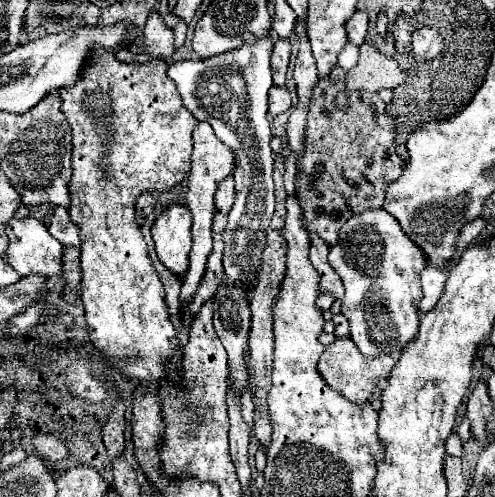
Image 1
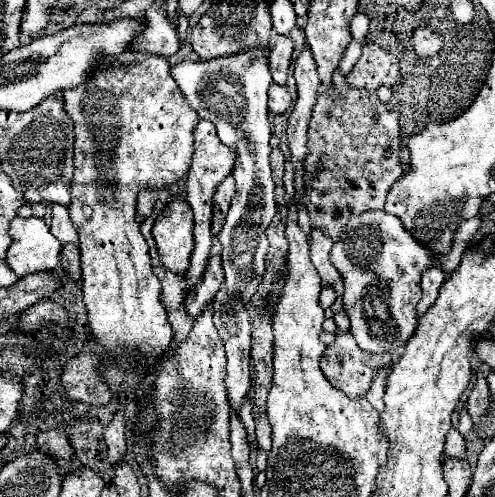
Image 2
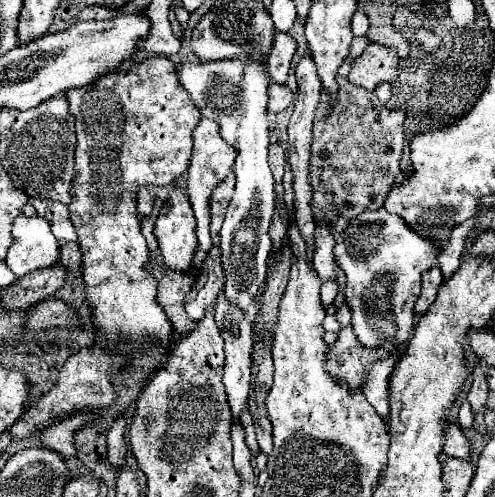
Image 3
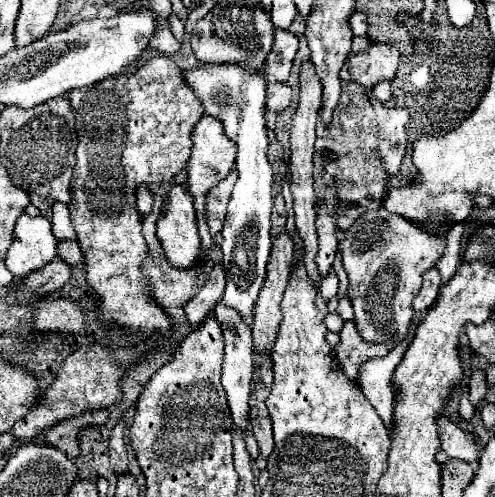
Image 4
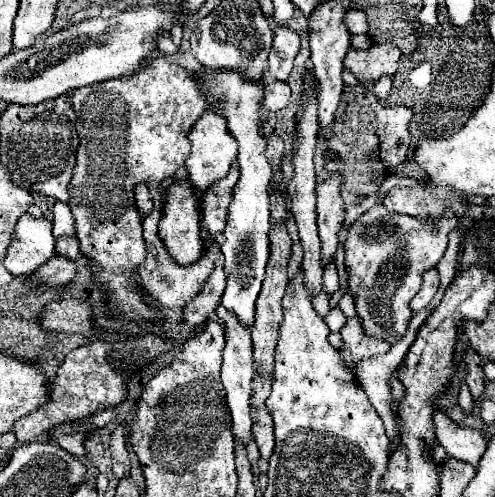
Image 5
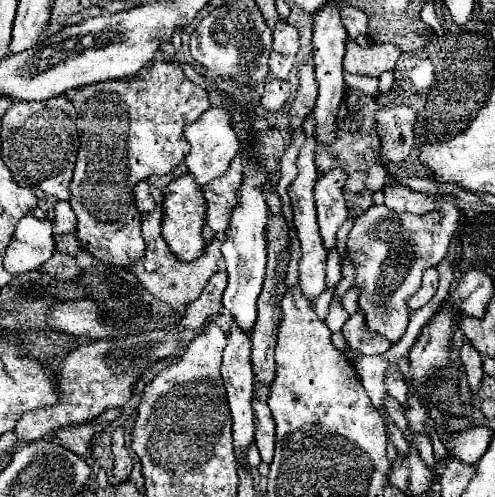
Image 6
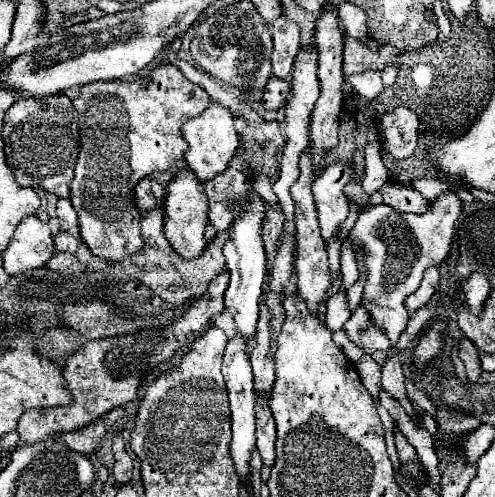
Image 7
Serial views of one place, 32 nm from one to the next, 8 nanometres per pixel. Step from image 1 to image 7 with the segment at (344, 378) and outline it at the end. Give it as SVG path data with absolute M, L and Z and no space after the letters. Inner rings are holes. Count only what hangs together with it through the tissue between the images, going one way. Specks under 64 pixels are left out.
M358 306L356 312L350 316L348 324L344 324L344 330L348 332L350 340L358 344L360 348L372 352L372 350L388 350L390 340L382 328L376 328L372 314L364 308Z

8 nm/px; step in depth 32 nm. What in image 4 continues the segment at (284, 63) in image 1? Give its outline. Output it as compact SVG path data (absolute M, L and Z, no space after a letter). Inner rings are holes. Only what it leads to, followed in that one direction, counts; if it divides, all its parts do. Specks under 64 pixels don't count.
M274 30L274 44L272 52L268 54L268 74L274 76L278 82L286 82L292 70L292 60L298 52L298 36L288 30Z

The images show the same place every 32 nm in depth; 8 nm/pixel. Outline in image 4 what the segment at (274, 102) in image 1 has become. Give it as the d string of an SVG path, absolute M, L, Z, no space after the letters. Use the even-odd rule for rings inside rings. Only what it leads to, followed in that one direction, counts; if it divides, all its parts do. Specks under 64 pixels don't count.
M270 80L266 86L266 108L272 112L280 112L290 104L292 98L292 90L288 84L284 82L276 82Z

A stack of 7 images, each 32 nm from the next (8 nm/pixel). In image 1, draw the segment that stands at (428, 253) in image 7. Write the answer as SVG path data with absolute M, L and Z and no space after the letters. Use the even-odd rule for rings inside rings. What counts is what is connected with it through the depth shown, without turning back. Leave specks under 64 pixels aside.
M370 210L352 216L344 228L340 228L340 240L330 250L328 256L332 268L336 268L338 276L344 282L346 294L342 298L342 312L350 322L350 336L354 344L366 356L380 354L400 354L400 350L416 336L418 332L418 302L422 300L420 288L420 272L430 264L428 256L420 246L416 246L402 230L400 222L384 210Z

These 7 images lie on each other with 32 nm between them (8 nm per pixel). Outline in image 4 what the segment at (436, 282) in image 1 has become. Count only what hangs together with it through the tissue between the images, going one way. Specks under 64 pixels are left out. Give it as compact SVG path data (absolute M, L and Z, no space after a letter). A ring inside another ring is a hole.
M436 268L432 270L426 270L424 272L424 284L422 284L422 290L418 292L418 296L412 300L412 308L414 312L420 312L420 310L426 310L432 306L436 294L440 290L440 274Z

